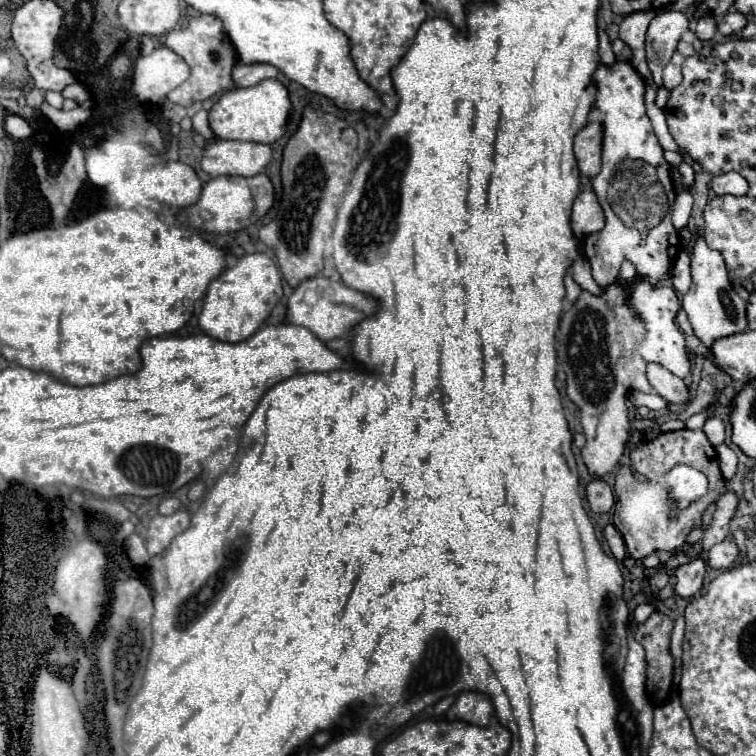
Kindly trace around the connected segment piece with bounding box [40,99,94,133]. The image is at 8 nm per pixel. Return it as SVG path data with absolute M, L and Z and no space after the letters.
M88 99L84 105L80 105L80 109L72 109L72 111L58 111L54 107L50 107L48 103L44 103L40 107L42 115L48 119L48 125L52 129L58 129L62 133L74 131L76 127L84 125L90 117L92 117L92 99Z

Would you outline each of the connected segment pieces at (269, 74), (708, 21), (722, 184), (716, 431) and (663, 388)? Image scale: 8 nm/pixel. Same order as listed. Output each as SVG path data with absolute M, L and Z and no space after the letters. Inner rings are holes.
M254 63L254 65L236 65L234 67L234 83L236 88L250 87L260 83L262 79L272 79L278 75L278 69L274 65L264 65L264 63Z
M704 15L698 19L698 25L696 25L696 35L698 39L702 41L708 41L712 39L712 35L716 33L716 19L712 15Z
M734 171L712 177L710 187L712 187L712 191L716 195L736 195L736 197L742 197L742 195L748 193L748 181L742 175L734 173Z
M710 417L702 429L704 429L706 437L710 439L710 443L712 443L714 447L718 447L718 445L724 441L724 431L726 431L726 427L724 427L724 421L722 421L720 417Z
M648 363L646 377L648 377L650 385L656 389L656 393L660 397L664 397L668 403L688 403L690 391L684 385L684 381L680 377L672 375L670 371L666 371L664 367L660 367L656 363Z

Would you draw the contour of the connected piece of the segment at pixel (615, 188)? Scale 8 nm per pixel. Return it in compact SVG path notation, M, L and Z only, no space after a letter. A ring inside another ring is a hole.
M616 61L612 67L606 67L602 63L592 75L592 83L596 87L594 107L604 113L602 171L592 179L592 187L606 213L606 227L584 239L584 255L592 265L594 281L602 289L608 287L610 283L618 281L618 271L620 271L620 265L624 259L634 263L636 273L638 273L636 279L648 279L652 285L658 285L660 281L664 281L668 277L670 267L680 253L680 235L670 221L670 209L676 199L672 171L670 171L668 161L664 159L664 151L654 135L648 115L646 115L646 105L644 105L646 83L642 79L642 75L634 69L634 65L628 61Z

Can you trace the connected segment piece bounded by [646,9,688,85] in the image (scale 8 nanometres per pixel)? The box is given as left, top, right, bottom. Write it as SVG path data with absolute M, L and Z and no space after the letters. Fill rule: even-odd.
M664 9L652 19L646 33L646 55L656 85L662 85L662 71L670 61L672 53L676 51L680 35L686 29L688 29L688 19L682 11Z

